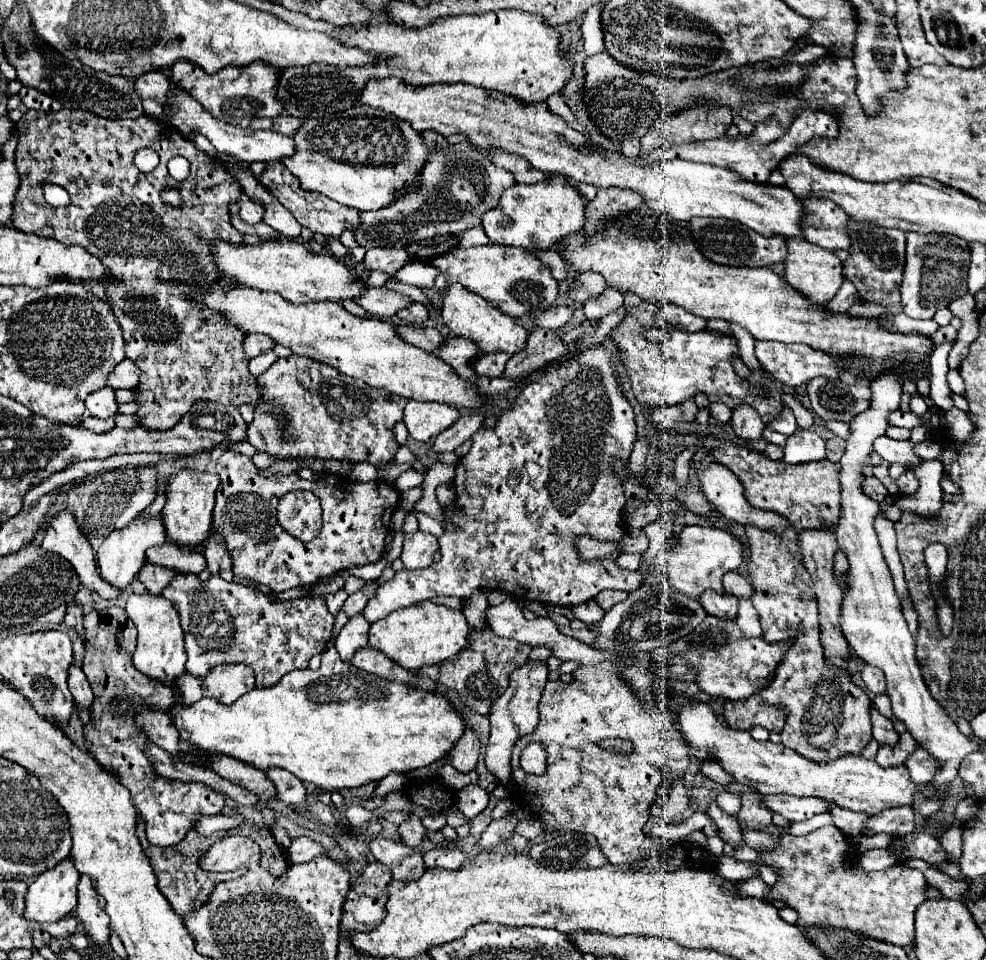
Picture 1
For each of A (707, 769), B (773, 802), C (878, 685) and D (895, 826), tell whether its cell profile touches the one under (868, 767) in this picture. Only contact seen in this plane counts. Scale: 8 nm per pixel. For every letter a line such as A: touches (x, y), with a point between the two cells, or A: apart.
A: touches (725, 770)
B: touches (800, 797)
C: apart
D: touches (889, 808)

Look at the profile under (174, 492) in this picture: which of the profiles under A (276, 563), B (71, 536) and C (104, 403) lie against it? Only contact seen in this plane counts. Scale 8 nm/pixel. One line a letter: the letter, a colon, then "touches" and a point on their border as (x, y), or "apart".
A: touches (215, 502)
B: apart
C: apart

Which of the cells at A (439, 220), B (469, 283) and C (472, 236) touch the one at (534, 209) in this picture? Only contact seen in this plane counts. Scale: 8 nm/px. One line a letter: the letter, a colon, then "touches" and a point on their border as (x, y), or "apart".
A: touches (498, 202)
B: touches (512, 247)
C: touches (485, 233)

